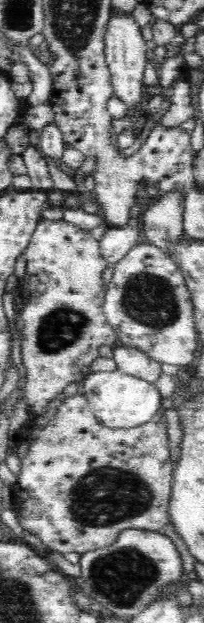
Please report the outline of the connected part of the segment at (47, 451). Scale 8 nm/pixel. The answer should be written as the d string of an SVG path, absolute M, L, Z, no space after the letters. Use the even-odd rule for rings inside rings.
M76 393L62 401L57 413L41 416L40 421L31 418L18 439L30 442L17 476L18 489L36 501L34 511L30 513L28 509L28 517L18 515L18 521L22 528L52 550L62 554L102 550L113 545L123 529L163 532L169 519L167 505L175 467L170 459L166 423L160 423L156 418L130 429L112 429L104 426L93 415L88 400Z

